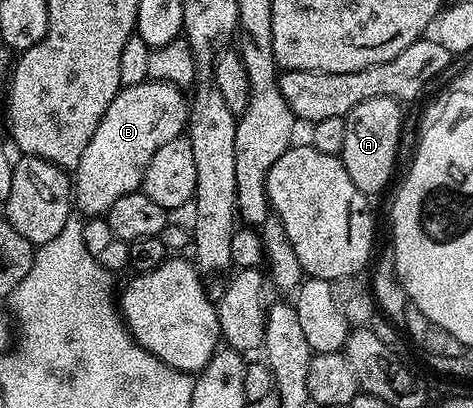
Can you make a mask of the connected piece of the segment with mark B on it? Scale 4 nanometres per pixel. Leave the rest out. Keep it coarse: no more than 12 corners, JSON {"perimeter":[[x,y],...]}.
{"perimeter":[[123,87],[73,169],[74,206],[103,217],[184,134],[188,96]]}

